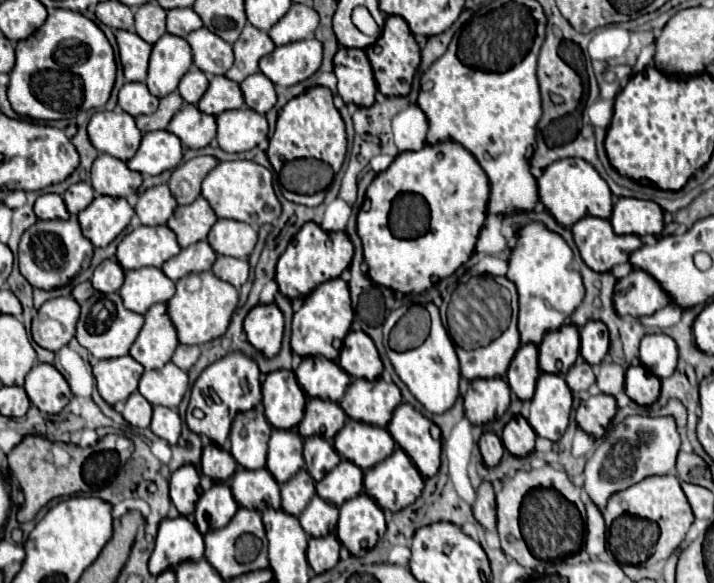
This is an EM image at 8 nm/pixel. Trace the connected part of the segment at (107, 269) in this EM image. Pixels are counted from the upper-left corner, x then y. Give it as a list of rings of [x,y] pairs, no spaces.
[[[116,258],[102,262],[92,276],[92,284],[98,292],[116,292],[124,282],[124,268]]]

